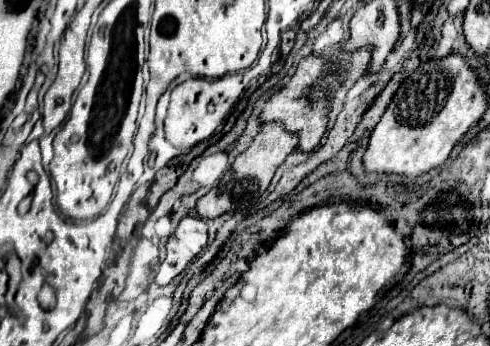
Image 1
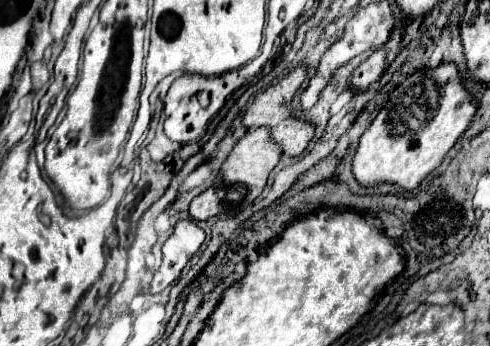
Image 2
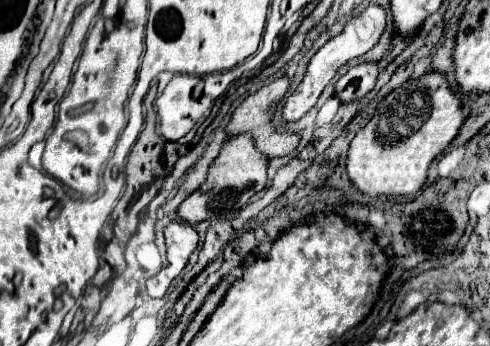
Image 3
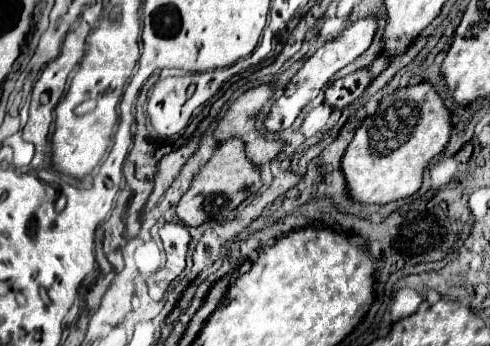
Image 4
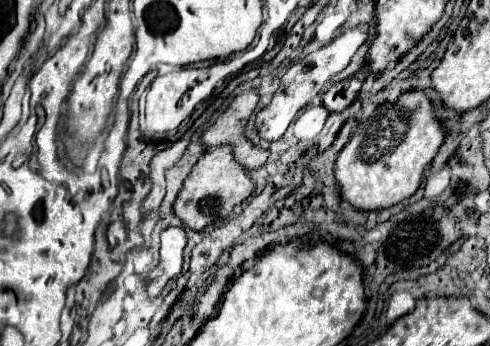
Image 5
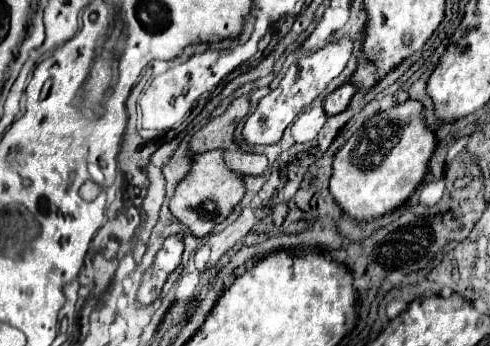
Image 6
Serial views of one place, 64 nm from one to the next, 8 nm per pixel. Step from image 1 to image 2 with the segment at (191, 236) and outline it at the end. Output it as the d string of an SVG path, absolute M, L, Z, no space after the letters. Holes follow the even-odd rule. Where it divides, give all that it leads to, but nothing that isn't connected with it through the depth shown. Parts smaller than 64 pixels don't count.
M180 220L174 226L174 232L168 236L168 240L162 246L164 262L150 282L152 294L160 294L166 286L170 286L180 276L182 268L198 252L204 238L206 238L204 230L198 228L194 220Z

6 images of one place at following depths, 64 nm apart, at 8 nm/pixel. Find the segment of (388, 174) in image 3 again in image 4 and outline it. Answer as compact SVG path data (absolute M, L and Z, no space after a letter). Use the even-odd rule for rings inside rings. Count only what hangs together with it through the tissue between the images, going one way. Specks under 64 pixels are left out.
M422 82L382 98L376 114L358 128L342 156L342 174L352 200L390 204L418 192L426 166L448 144L450 112L430 84Z

